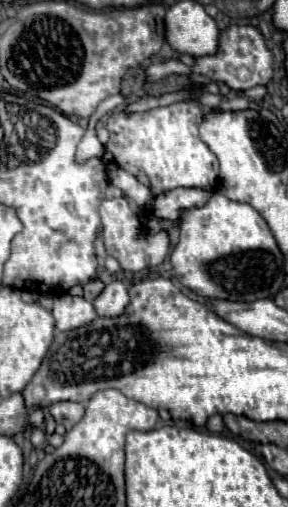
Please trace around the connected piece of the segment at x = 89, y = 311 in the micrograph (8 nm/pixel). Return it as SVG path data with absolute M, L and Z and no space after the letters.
M69 293L55 297L51 313L55 317L55 327L59 331L77 329L97 317L97 313L89 301L85 301L83 297L73 297Z

